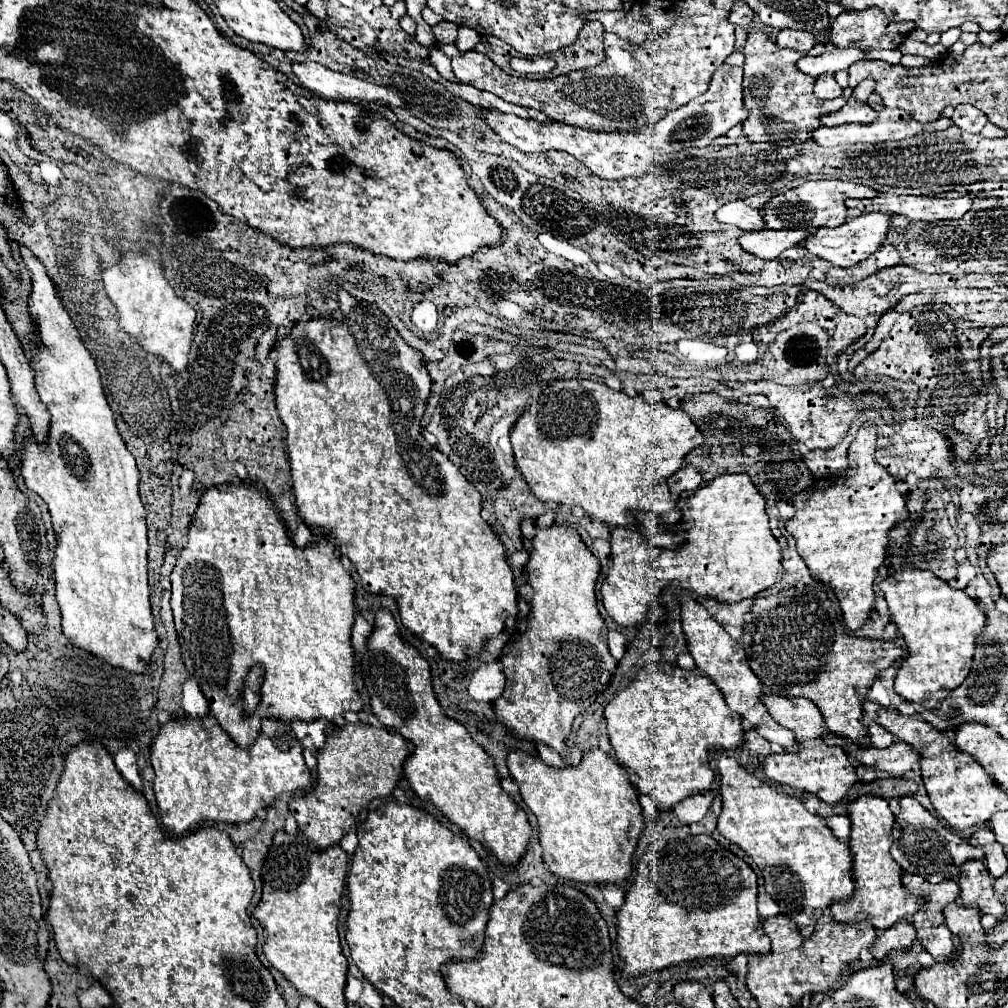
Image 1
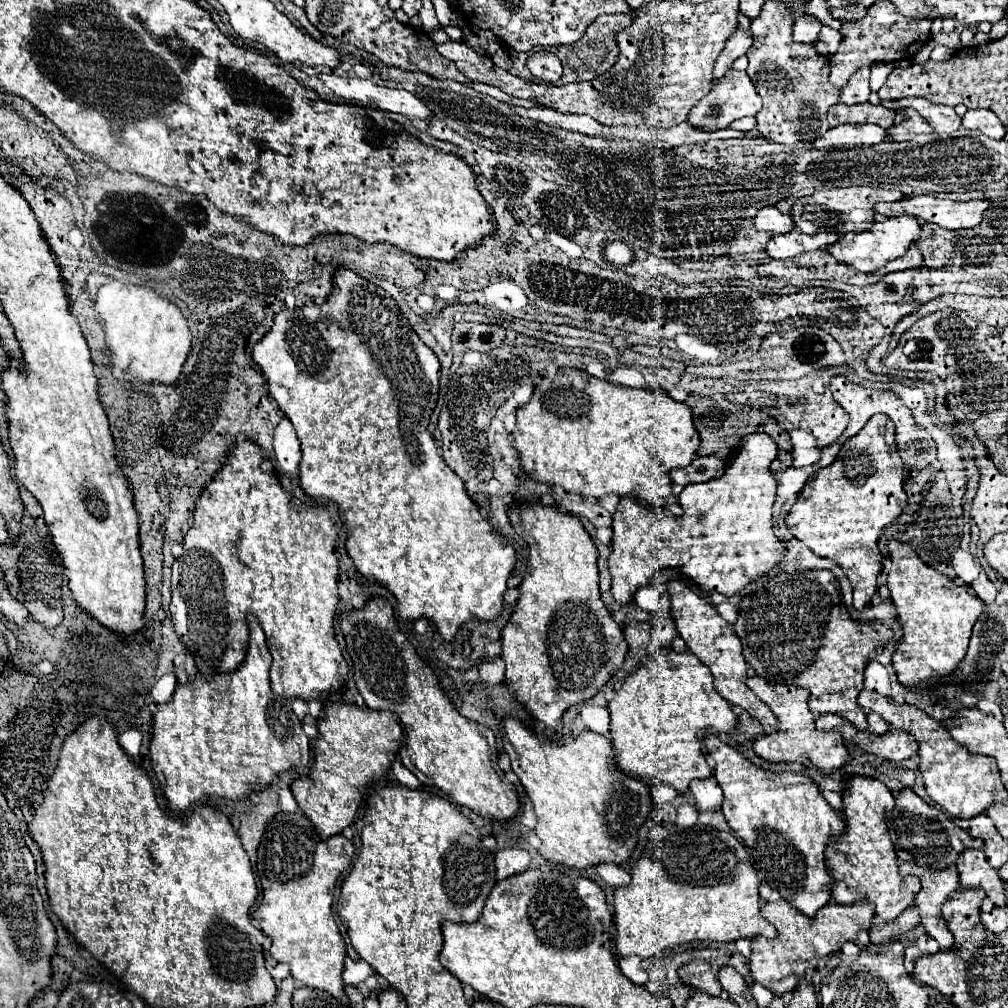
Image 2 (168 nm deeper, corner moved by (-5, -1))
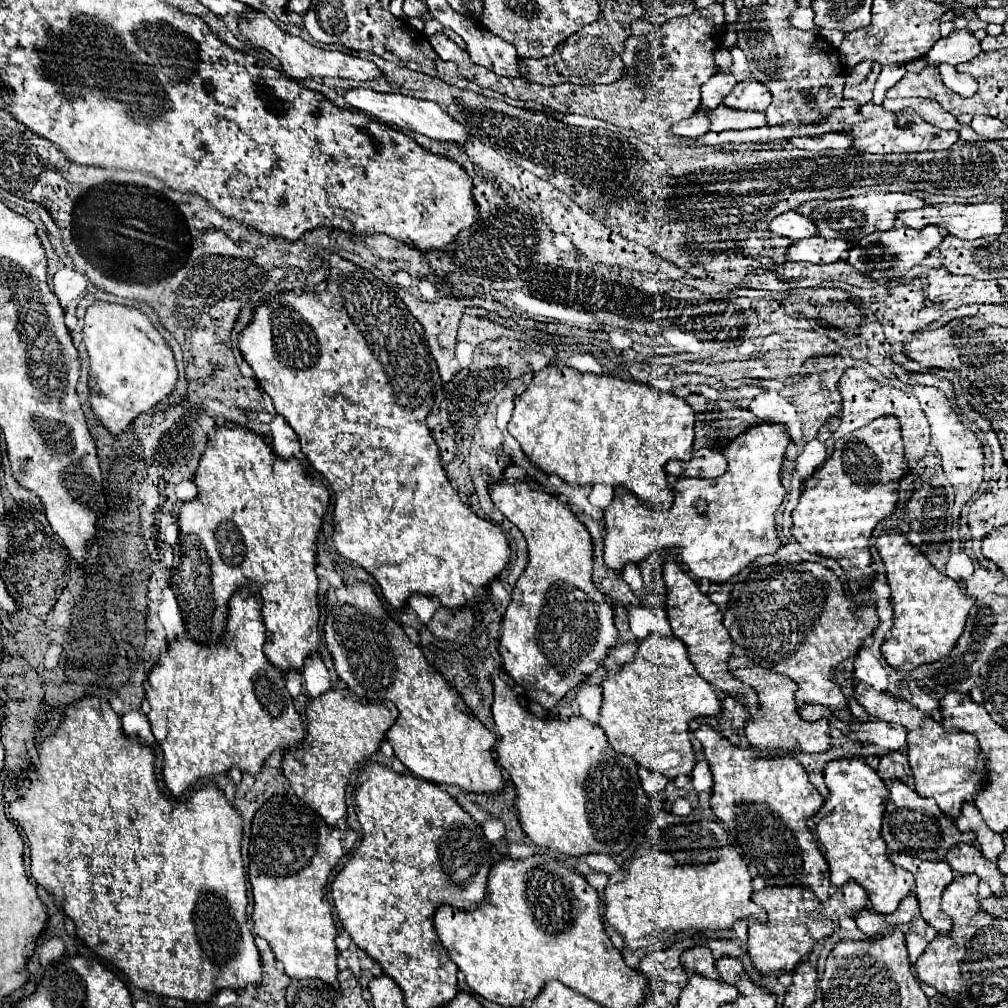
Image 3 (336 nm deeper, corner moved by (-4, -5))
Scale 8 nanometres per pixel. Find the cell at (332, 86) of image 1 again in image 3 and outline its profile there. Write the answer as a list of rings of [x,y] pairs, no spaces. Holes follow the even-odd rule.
[[[346,89],[342,93],[342,97],[350,107],[354,107],[358,111],[366,111],[368,115],[376,117],[378,121],[382,121],[386,125],[416,131],[416,133],[422,133],[426,137],[432,137],[432,139],[438,139],[438,141],[450,141],[450,143],[464,143],[466,137],[468,137],[468,131],[460,123],[456,123],[450,115],[446,115],[432,101],[404,97],[404,95],[398,95],[398,93],[378,93],[378,91],[372,91],[372,89]]]

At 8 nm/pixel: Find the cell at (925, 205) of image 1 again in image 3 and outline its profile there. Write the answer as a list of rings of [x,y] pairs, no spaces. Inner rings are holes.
[[[996,199],[992,203],[978,203],[978,205],[948,205],[948,203],[928,205],[928,207],[914,209],[914,211],[902,211],[902,215],[898,217],[898,225],[906,225],[912,229],[920,229],[924,225],[936,225],[936,227],[946,229],[950,235],[958,239],[980,239],[980,237],[1000,235],[1004,229],[1002,201]]]

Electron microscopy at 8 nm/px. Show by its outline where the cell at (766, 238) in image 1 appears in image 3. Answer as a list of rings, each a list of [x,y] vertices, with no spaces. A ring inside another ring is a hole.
[[[808,237],[798,239],[786,249],[788,261],[810,261],[810,263],[834,263],[838,259],[846,259],[846,253],[852,245],[844,239],[820,239]]]

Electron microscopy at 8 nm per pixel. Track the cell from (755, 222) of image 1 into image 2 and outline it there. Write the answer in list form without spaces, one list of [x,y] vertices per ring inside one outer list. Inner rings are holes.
[[[765,207],[755,217],[755,229],[769,231],[771,235],[785,235],[795,229],[793,217],[787,213],[781,213],[777,207]]]

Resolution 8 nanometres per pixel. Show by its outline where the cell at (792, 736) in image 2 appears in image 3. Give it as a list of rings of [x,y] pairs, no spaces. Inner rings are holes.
[[[732,657],[728,661],[731,674],[746,683],[752,685],[752,689],[758,693],[760,699],[760,711],[756,717],[750,717],[746,723],[746,739],[754,749],[760,751],[804,751],[804,753],[828,753],[832,749],[832,737],[830,737],[830,725],[826,719],[820,719],[816,723],[808,723],[798,715],[798,705],[794,699],[796,683],[788,679],[786,675],[776,675],[772,671],[764,671],[762,667],[756,667],[746,657]]]

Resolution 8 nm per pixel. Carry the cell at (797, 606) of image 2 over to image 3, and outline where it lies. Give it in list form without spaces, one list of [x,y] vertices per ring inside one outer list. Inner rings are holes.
[[[766,555],[764,559],[756,559],[752,567],[746,567],[740,571],[740,575],[736,575],[736,579],[732,579],[724,625],[730,631],[732,641],[750,661],[762,669],[790,677],[800,687],[796,691],[798,703],[818,703],[828,707],[836,719],[844,723],[852,721],[848,699],[842,693],[842,687],[836,683],[836,677],[846,673],[854,679],[854,659],[866,637],[876,631],[878,615],[874,603],[858,605],[854,599],[850,599],[844,593],[840,579],[828,567],[820,563],[788,563],[780,555]]]

